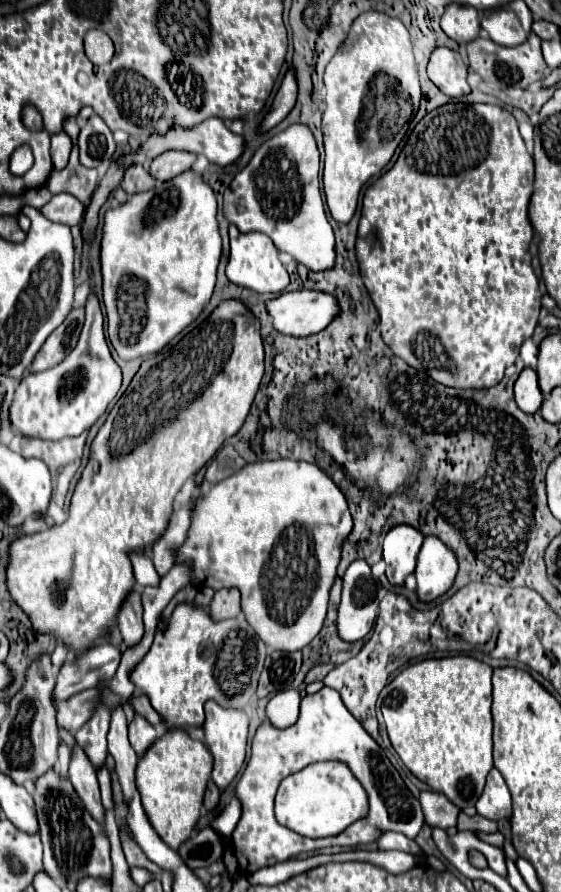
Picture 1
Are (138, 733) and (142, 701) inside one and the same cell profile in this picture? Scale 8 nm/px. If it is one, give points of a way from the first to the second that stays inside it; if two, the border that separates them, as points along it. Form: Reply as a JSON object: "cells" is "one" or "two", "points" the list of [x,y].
{"cells":"two","points":[[135,713],[144,716],[160,732]]}

